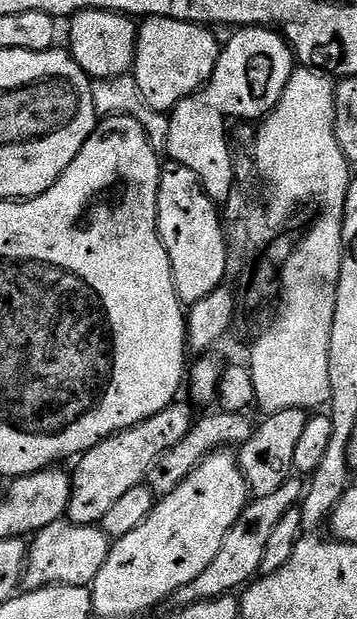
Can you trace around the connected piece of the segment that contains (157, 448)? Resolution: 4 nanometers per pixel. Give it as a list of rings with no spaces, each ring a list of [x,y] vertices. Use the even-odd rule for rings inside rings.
[[[177,401],[162,412],[150,416],[145,422],[139,422],[137,426],[111,434],[94,448],[79,455],[75,463],[76,470],[71,471],[72,491],[66,515],[67,521],[79,526],[97,525],[119,498],[126,496],[130,488],[141,485],[147,479],[148,469],[152,467],[154,460],[158,460],[162,452],[174,448],[174,444],[178,444],[182,436],[190,432],[194,421],[194,410],[187,401],[184,401],[185,403],[183,401]]]

